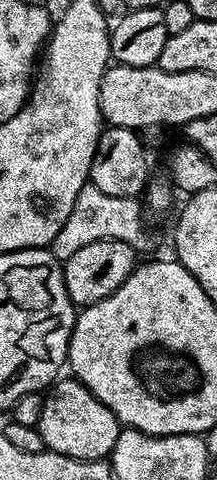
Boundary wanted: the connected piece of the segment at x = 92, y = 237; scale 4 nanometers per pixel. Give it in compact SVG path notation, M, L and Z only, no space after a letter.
M86 183L75 199L75 207L71 207L71 215L67 215L67 223L59 227L59 235L55 235L51 252L58 261L63 263L71 259L75 251L89 246L90 243L99 243L99 239L122 241L138 251L153 249L157 241L153 238L152 231L145 226L144 216L146 217L143 205L138 198L106 195L104 191L99 191L99 187Z

